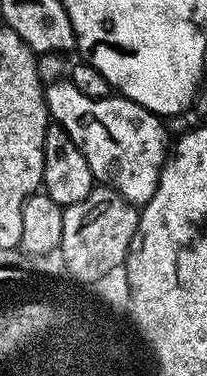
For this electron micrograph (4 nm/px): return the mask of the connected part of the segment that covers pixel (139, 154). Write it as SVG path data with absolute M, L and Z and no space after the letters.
M70 80L48 82L44 87L48 117L61 126L78 144L86 164L90 164L93 179L101 186L117 190L133 204L149 202L160 183L160 169L170 150L170 138L164 135L161 115L151 114L129 98L82 96Z

